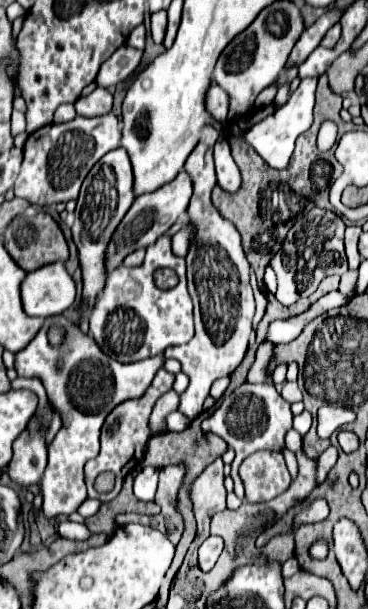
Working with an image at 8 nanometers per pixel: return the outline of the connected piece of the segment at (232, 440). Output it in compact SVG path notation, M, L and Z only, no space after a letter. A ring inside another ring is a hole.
M242 384L232 394L224 396L222 404L214 410L212 416L202 420L204 434L218 434L228 442L230 448L236 450L236 458L232 462L232 478L234 492L238 498L244 498L244 482L238 474L238 468L244 458L254 454L256 450L284 450L284 436L292 428L292 412L290 404L276 392L272 384Z

